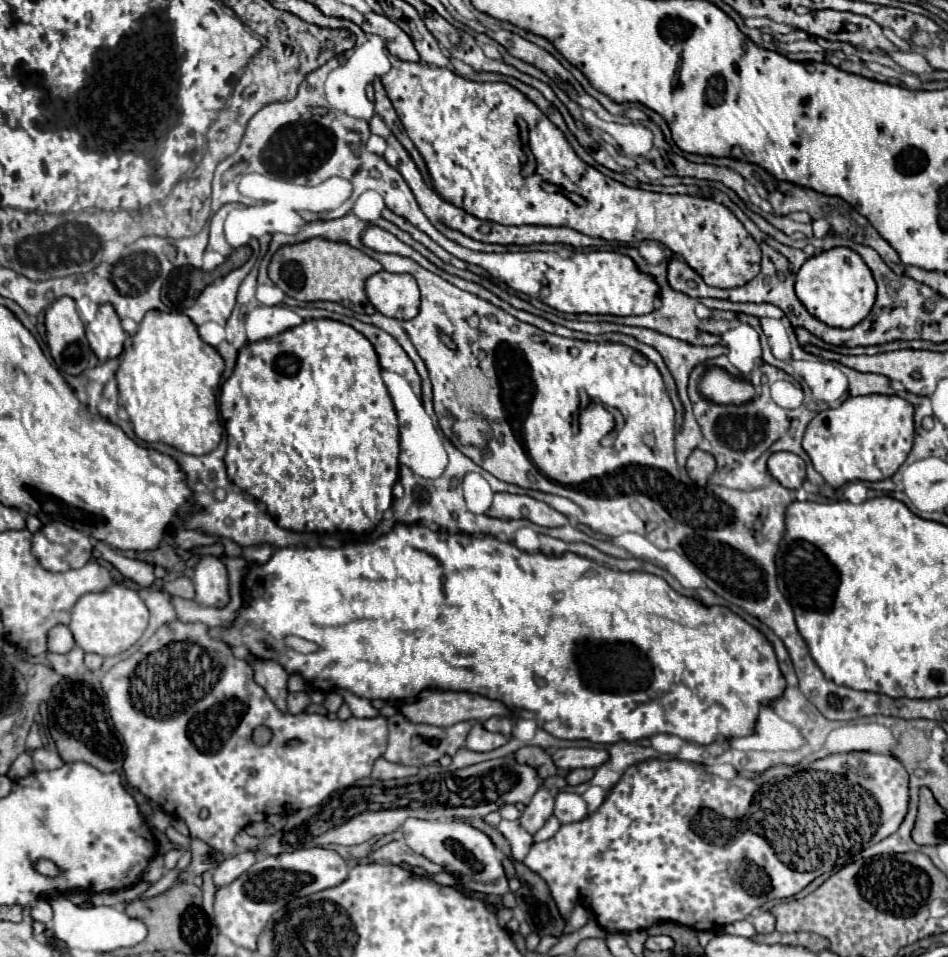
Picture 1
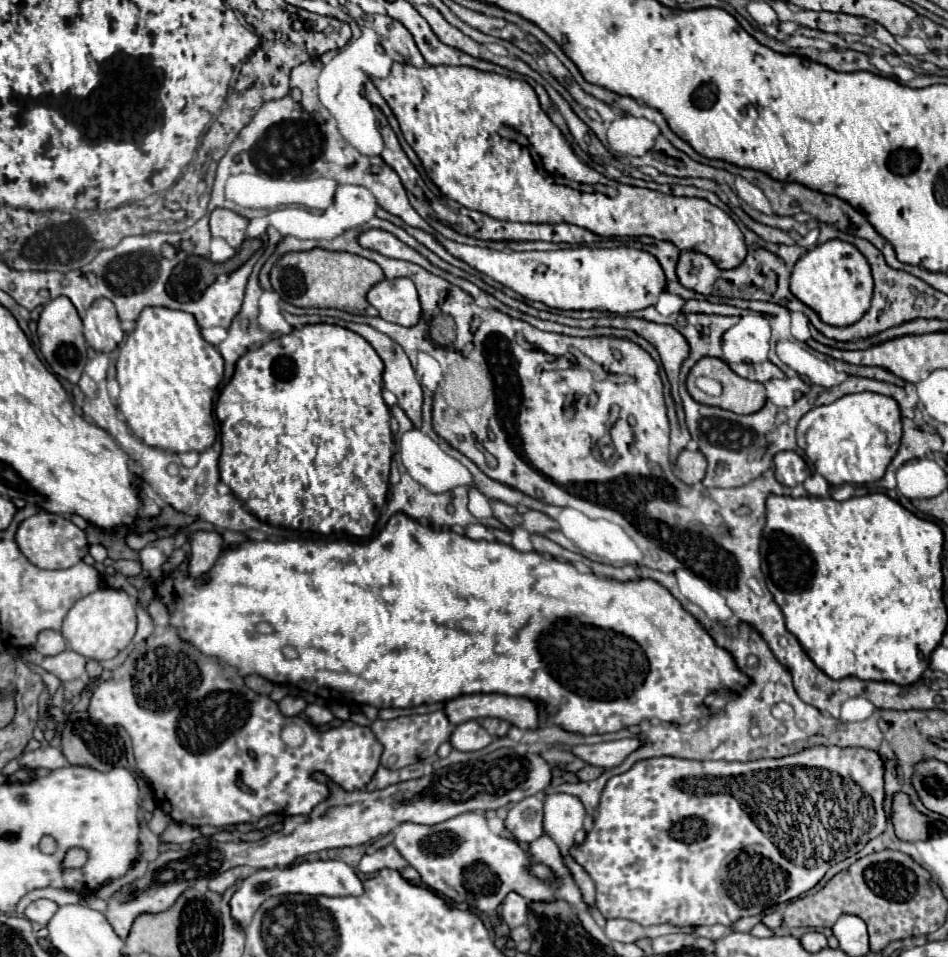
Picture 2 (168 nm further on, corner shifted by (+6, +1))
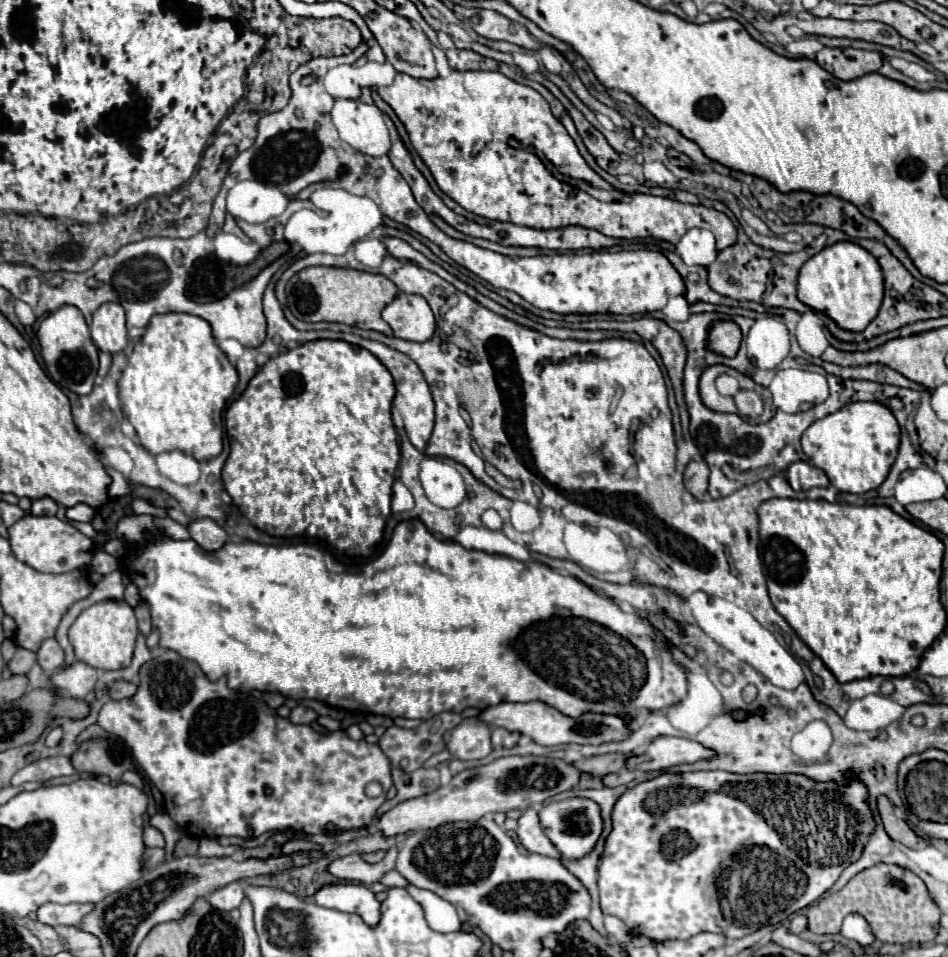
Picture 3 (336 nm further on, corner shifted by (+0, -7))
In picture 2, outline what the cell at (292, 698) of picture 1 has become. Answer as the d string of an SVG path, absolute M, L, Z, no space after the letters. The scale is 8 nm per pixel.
M286 696L280 700L278 706L284 716L298 716L306 708L306 700L302 696Z

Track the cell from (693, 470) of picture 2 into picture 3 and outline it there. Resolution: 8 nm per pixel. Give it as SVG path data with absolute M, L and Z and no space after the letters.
M692 460L684 472L684 486L696 498L702 500L708 488L708 464L704 460Z

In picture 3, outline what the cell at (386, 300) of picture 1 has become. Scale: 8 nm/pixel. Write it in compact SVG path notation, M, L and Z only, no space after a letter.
M400 292L392 304L382 312L382 318L390 324L396 338L410 342L426 342L434 336L436 320L422 296Z

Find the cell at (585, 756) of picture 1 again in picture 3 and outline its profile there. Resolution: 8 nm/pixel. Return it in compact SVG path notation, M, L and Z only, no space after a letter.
M660 736L648 744L642 754L636 754L628 760L630 770L666 770L678 764L694 764L698 760L710 760L716 752L706 748L700 742L688 738L670 738Z

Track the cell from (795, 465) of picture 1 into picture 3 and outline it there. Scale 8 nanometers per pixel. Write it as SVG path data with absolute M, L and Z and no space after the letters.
M800 460L790 464L790 468L786 470L788 474L788 482L794 490L810 490L810 488L826 488L830 484L828 476L824 474L824 470Z

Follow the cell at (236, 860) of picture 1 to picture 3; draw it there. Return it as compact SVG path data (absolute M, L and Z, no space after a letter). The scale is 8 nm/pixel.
M232 882L224 888L218 888L216 892L212 892L208 896L208 902L216 908L216 910L222 910L222 912L232 912L234 908L240 906L244 898L244 888L240 882Z

